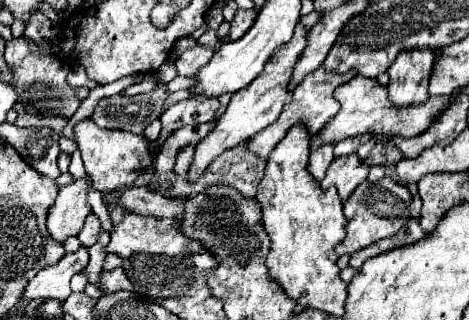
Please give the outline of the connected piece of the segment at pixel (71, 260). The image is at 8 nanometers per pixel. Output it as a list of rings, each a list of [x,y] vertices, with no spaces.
[[[79,248],[77,252],[65,254],[55,266],[43,268],[33,280],[29,280],[21,300],[31,302],[37,298],[57,298],[63,302],[71,294],[69,288],[71,276],[81,272],[87,266],[87,262],[89,262],[87,248]]]

